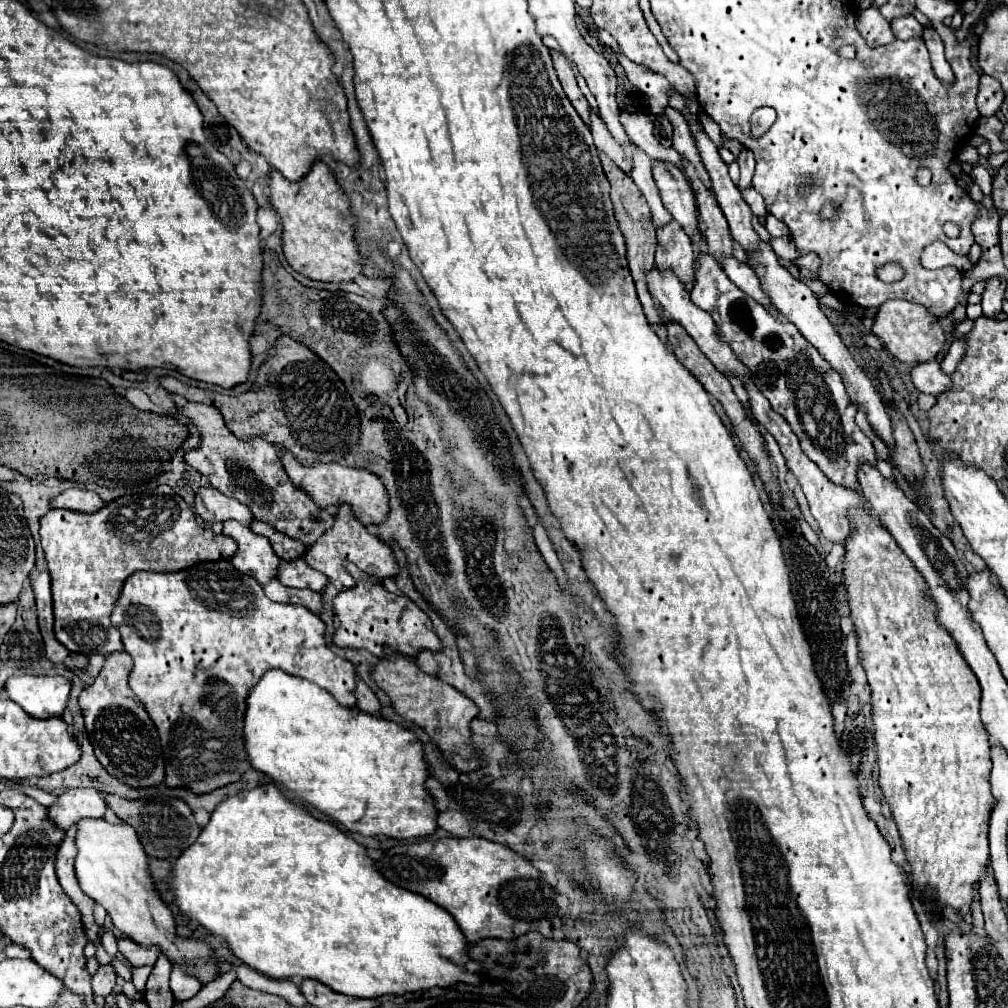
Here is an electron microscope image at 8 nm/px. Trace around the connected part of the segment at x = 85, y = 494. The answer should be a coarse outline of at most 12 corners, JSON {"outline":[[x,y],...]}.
{"outline":[[64,490],[50,506],[82,514],[104,506],[96,492]]}

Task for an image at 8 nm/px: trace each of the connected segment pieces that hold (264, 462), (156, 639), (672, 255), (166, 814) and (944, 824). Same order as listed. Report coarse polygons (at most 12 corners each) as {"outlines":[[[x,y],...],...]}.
{"outlines":[[[214,406],[186,462],[256,520],[312,546],[332,528],[274,444],[236,438]],[[230,560],[132,574],[112,612],[168,788],[252,770],[278,668],[354,706],[304,606]],[[682,226],[658,228],[656,264],[686,284],[694,278],[694,250]],[[176,798],[106,804],[138,832],[150,858],[174,862],[200,834]],[[868,508],[846,588],[916,888],[972,904],[996,802],[978,678]]]}

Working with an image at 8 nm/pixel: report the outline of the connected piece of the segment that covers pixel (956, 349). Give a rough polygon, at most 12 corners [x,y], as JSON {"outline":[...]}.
{"outline":[[962,338],[952,342],[946,358],[940,364],[944,374],[956,370],[962,354],[964,342]]}

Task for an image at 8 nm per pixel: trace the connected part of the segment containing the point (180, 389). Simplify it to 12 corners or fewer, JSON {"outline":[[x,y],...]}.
{"outline":[[172,376],[160,378],[168,392],[186,398],[186,384]]}

